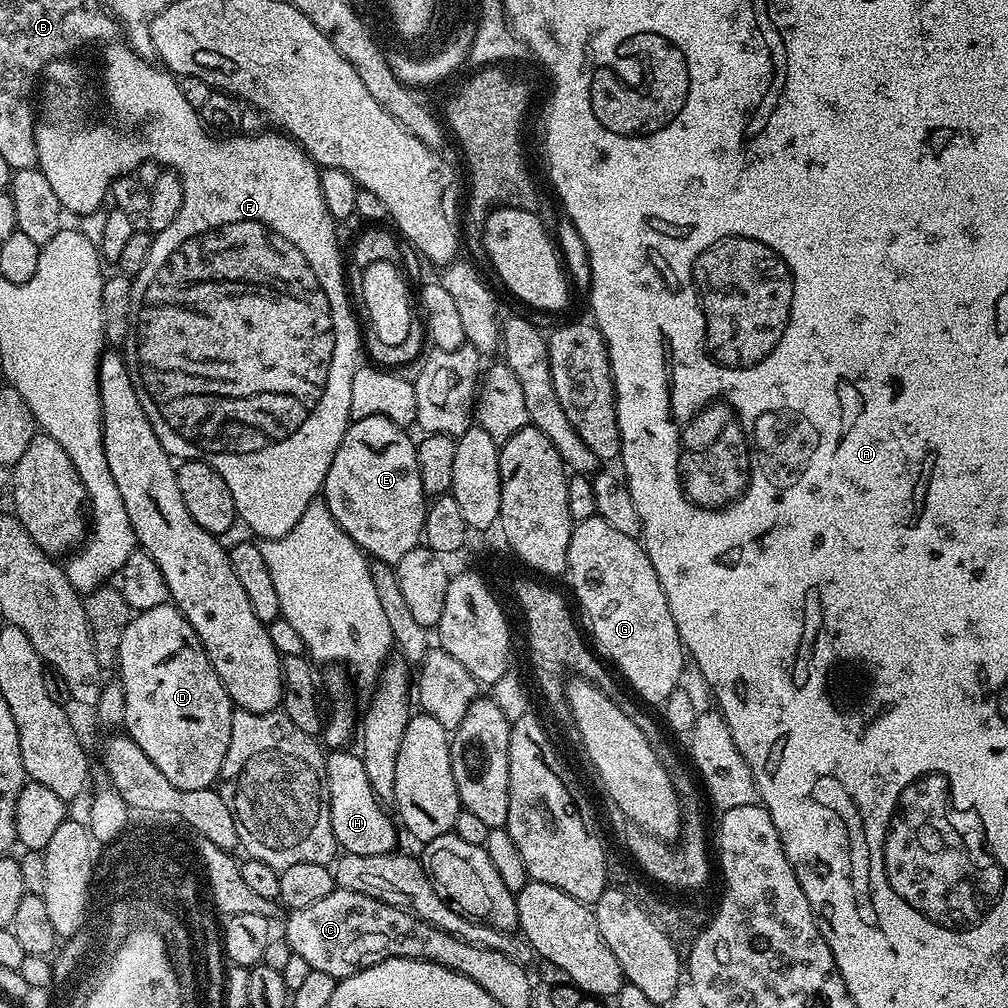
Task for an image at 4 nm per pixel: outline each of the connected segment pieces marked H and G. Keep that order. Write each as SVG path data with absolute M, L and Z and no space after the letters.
M352 750L329 751L326 756L326 774L330 790L330 823L334 826L337 845L350 854L386 854L397 851L397 825L390 812L388 817L384 809L387 807L374 794L374 786L370 786L370 778L366 778L366 766L359 755Z
M598 515L581 520L570 534L566 580L572 583L572 592L576 595L585 618L588 619L587 631L590 636L592 631L591 639L594 644L596 639L595 647L599 655L606 658L613 669L616 667L628 679L629 686L645 700L645 705L663 705L664 700L670 698L672 691L681 683L684 660L686 664L686 649L680 640L678 626L670 614L662 582L658 582L658 574L643 543L637 537L614 530L614 526L609 526Z

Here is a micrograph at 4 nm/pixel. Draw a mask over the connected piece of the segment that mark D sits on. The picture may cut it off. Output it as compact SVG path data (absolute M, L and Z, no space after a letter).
M169 602L137 612L122 634L118 657L118 679L126 694L126 718L123 731L142 748L154 765L166 774L178 790L202 790L219 781L222 762L230 746L230 722L234 705L226 686L218 678L194 626Z

